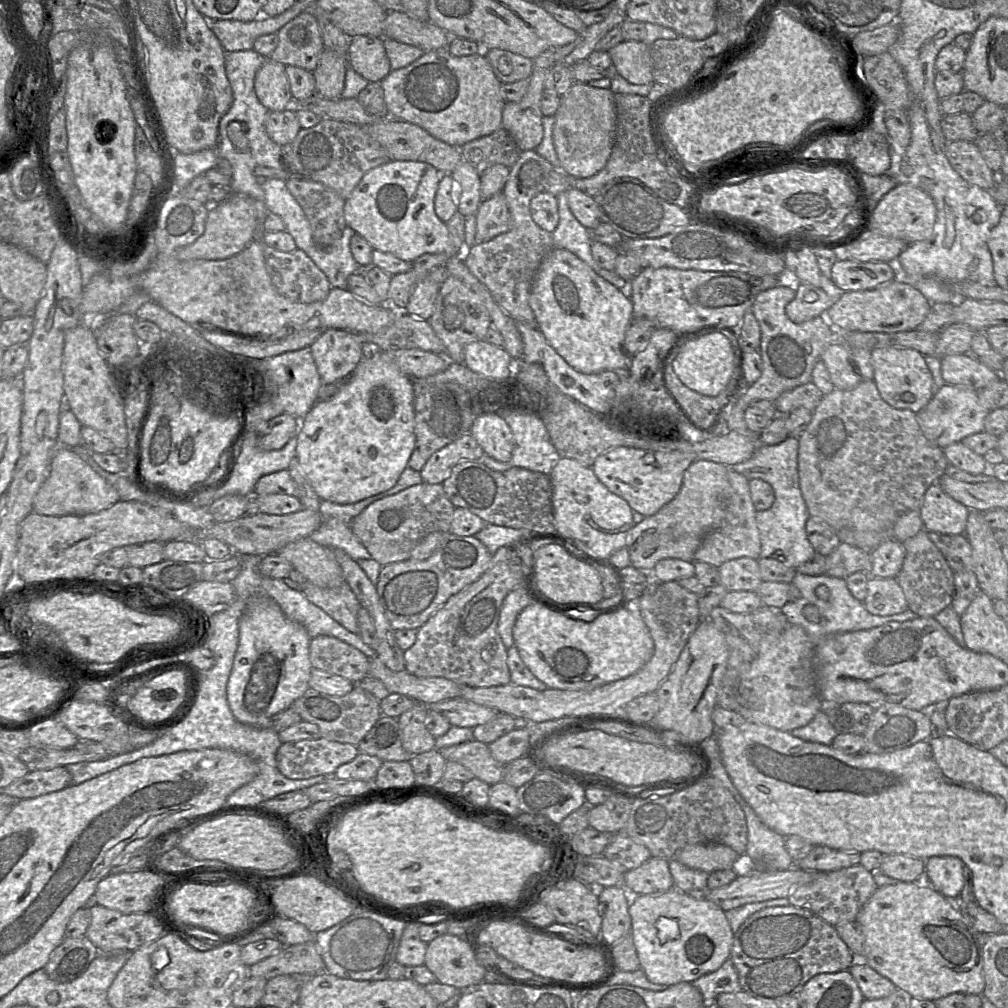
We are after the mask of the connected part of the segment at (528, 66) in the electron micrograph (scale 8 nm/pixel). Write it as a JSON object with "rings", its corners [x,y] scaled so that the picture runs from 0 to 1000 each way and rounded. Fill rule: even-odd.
{"rings":[[[493,48],[478,49],[477,52],[482,56],[497,82],[522,79],[528,72],[529,59]]]}

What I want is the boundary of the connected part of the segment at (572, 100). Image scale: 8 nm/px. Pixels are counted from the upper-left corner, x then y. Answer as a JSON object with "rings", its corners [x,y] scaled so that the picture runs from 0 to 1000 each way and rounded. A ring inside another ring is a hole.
{"rings":[[[570,81],[557,95],[549,126],[550,146],[559,170],[571,177],[585,177],[602,163],[611,138],[612,113],[605,87]]]}

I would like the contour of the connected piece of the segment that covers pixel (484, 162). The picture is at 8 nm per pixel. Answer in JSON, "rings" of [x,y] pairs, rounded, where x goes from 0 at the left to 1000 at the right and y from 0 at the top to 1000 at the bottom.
{"rings":[[[499,127],[462,142],[456,150],[459,158],[465,161],[475,174],[492,163],[507,167],[518,151]]]}

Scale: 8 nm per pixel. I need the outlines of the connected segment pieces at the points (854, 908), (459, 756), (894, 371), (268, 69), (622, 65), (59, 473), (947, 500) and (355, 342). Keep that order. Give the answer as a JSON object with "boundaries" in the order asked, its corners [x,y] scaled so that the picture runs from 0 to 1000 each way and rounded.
{"boundaries":[[[[852,856],[828,864],[811,866],[806,874],[788,882],[781,891],[785,898],[803,902],[820,916],[829,919],[835,915],[849,915],[852,904],[870,881],[866,866]]],[[[467,734],[436,743],[442,755],[452,755],[465,763],[472,772],[489,779],[499,775],[500,759],[492,754],[484,738]]],[[[883,343],[864,348],[867,376],[875,396],[889,406],[915,407],[926,394],[926,373],[916,351],[908,346]]],[[[265,58],[253,75],[253,92],[268,111],[278,111],[290,105],[290,93],[284,65]]],[[[618,41],[606,48],[608,70],[630,84],[648,83],[644,46],[638,41]]],[[[60,443],[54,449],[46,476],[33,495],[32,508],[48,512],[86,511],[97,509],[119,497],[117,487],[95,469],[69,443]]],[[[931,479],[924,481],[915,496],[914,515],[920,528],[953,531],[962,505],[939,491]]],[[[332,325],[324,326],[308,342],[308,347],[320,381],[340,378],[351,368],[353,363],[362,353],[365,345],[356,338],[353,330],[358,329],[348,329]]]]}

